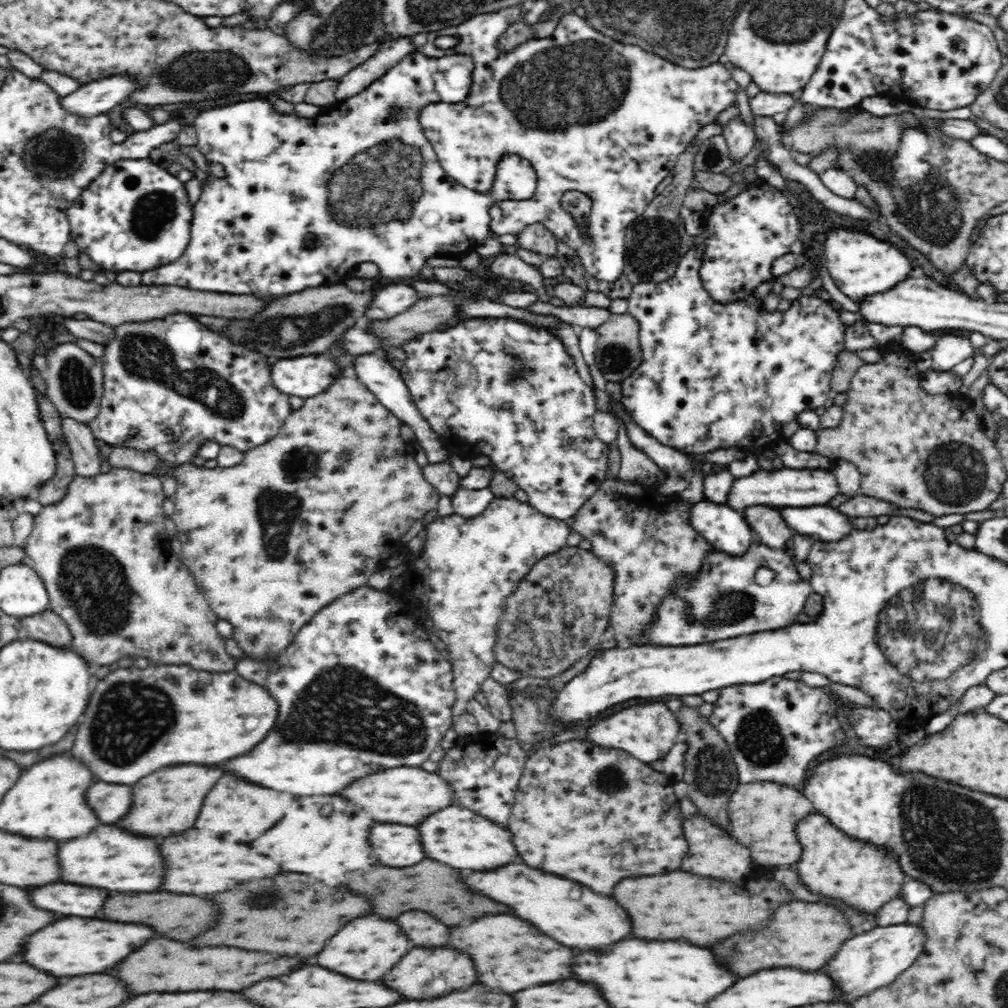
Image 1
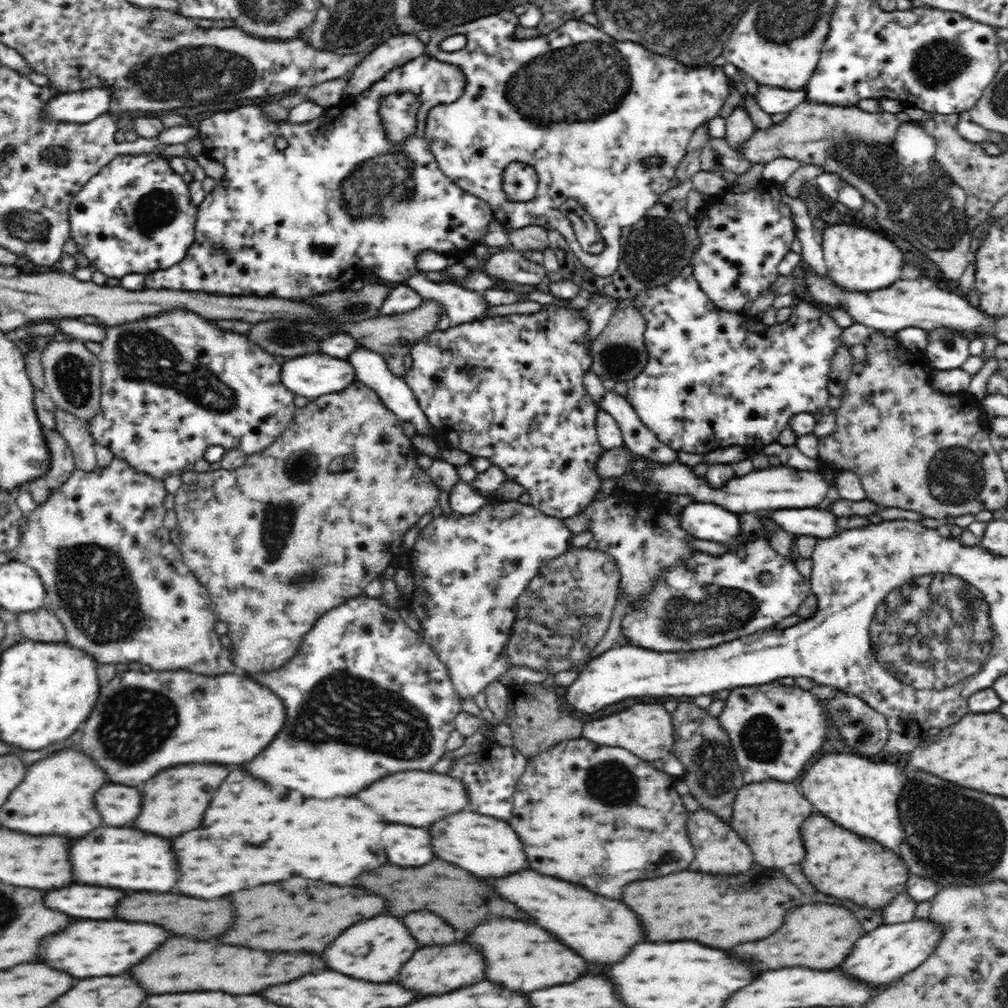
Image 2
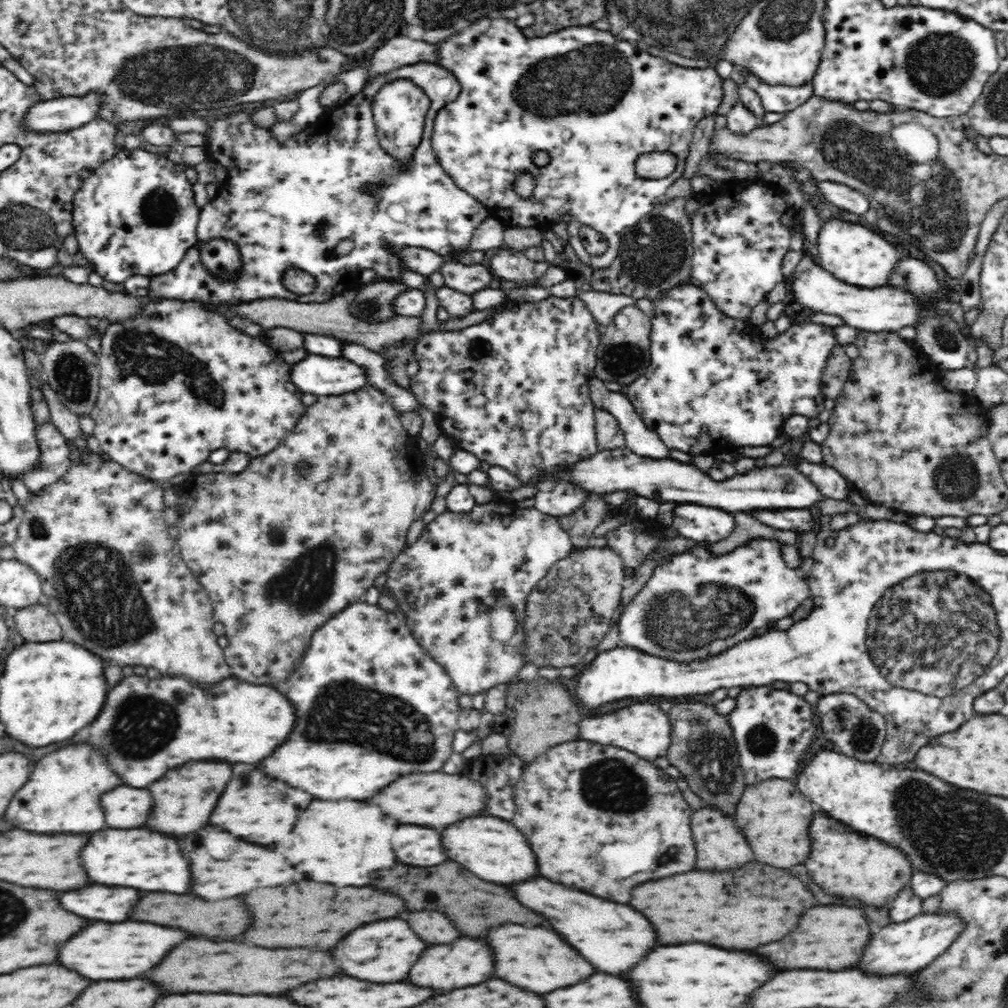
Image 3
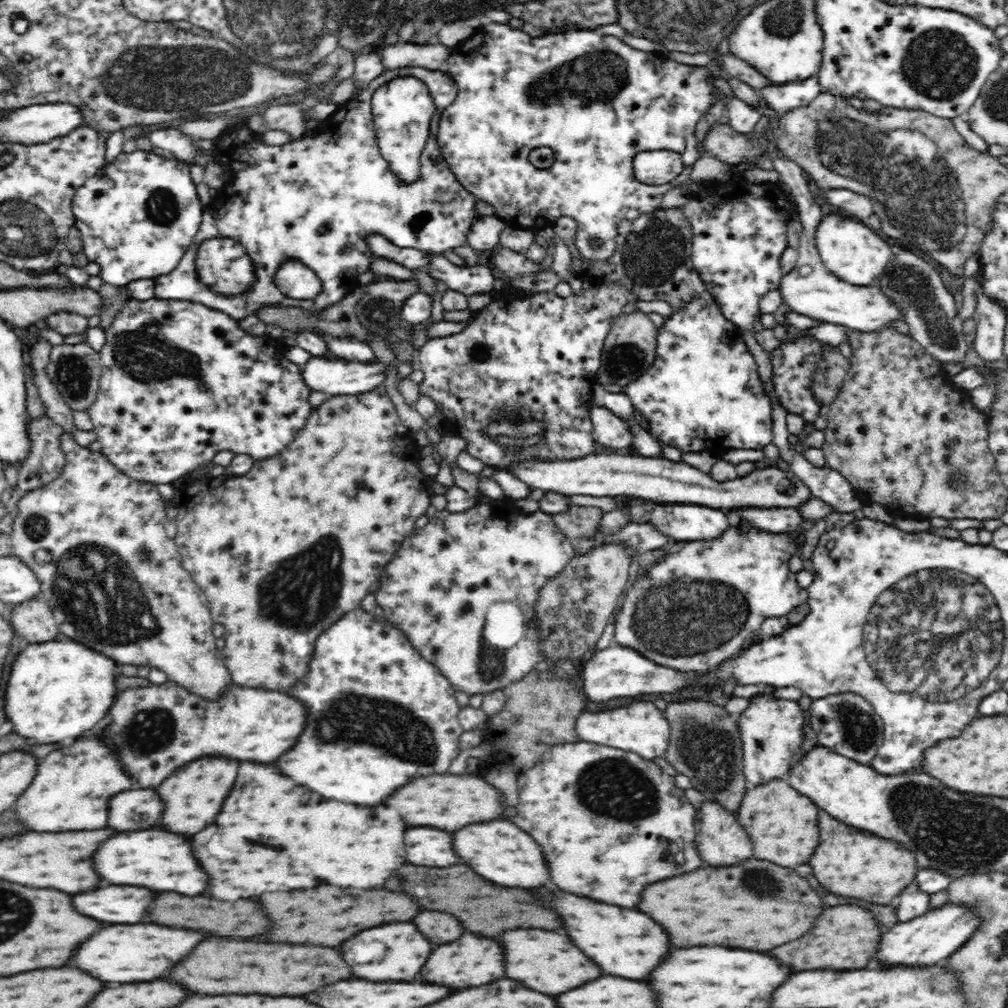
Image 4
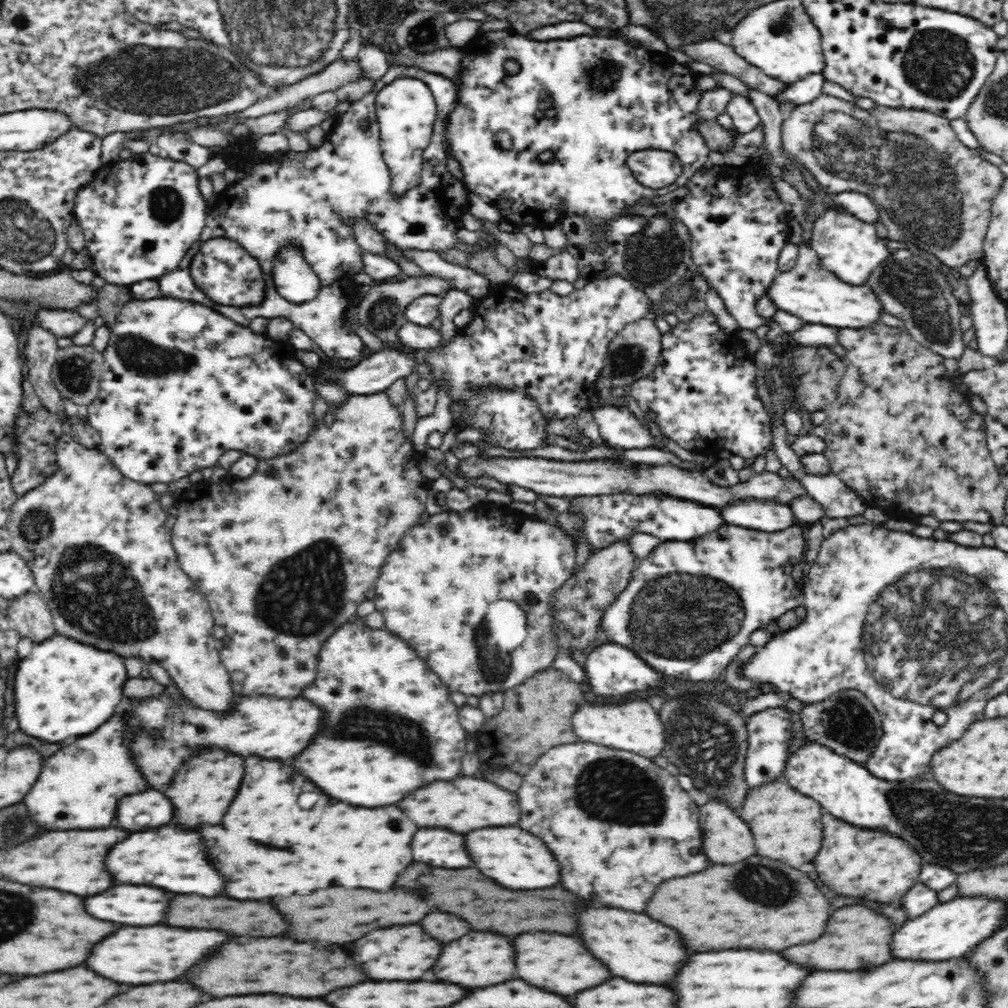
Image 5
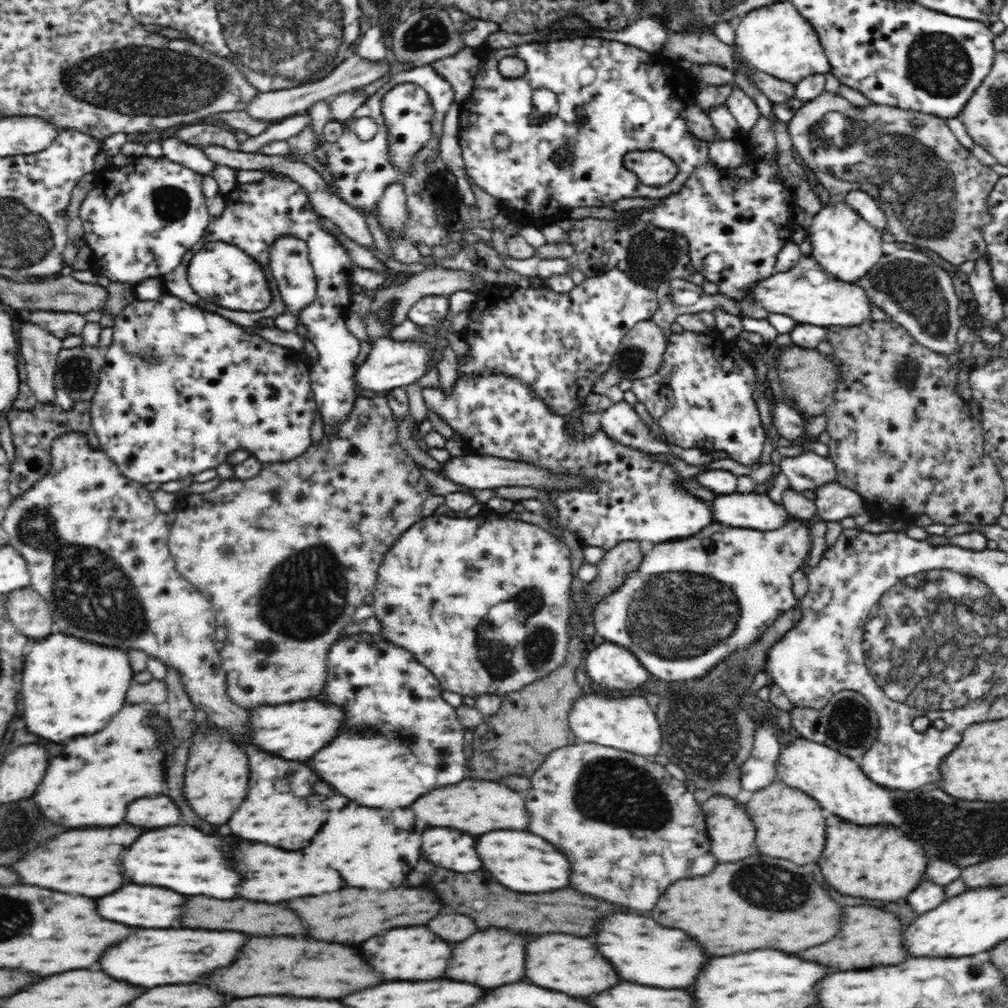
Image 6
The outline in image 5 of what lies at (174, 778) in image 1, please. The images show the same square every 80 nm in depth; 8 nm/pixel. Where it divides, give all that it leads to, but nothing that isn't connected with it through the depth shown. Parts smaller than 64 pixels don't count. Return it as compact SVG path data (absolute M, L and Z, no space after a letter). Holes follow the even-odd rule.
M210 750L210 754L198 754L198 758L190 758L190 764L178 770L174 784L166 792L176 810L174 822L184 828L220 822L226 806L230 806L230 798L234 798L234 790L238 790L238 778L242 778L242 762L244 758L222 754L222 750ZM222 760L228 760L228 764L218 764Z

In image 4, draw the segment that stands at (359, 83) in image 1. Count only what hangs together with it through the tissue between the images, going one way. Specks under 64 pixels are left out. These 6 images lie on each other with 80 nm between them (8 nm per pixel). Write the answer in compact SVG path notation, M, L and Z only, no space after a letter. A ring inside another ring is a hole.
M398 40L384 49L381 59L387 69L424 67L448 74L448 53L449 48L442 43L416 45Z

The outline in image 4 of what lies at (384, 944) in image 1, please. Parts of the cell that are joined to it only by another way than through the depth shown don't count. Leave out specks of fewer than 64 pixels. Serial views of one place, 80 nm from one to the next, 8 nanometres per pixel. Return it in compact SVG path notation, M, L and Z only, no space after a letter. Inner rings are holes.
M392 922L390 926L362 930L354 938L346 940L340 948L342 948L342 956L350 964L352 972L358 978L364 978L370 982L412 982L418 976L418 970L426 964L426 958L430 958L430 950L434 950L430 940L426 936L422 936L414 924L408 924L408 922ZM374 942L378 942L380 946L386 946L382 958L380 960L376 958L370 962L358 962L356 960L358 944L374 944Z

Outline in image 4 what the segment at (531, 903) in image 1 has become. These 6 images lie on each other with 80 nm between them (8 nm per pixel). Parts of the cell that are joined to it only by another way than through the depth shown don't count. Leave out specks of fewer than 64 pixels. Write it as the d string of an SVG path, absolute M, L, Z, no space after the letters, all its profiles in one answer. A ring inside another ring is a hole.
M538 888L540 896L548 906L552 906L564 922L564 930L574 940L574 944L590 956L606 974L622 976L630 980L642 980L666 954L670 954L670 942L666 942L666 930L650 920L646 914L628 910L624 912L618 906L608 906L604 902L594 902L590 898L580 898L574 894L566 894L562 890L550 892L546 888Z

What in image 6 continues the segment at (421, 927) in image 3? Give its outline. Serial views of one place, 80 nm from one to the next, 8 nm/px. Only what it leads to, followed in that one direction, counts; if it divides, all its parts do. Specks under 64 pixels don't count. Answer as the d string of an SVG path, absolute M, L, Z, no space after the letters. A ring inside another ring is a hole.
M458 913L436 916L434 920L430 920L428 928L448 942L462 942L462 938L470 938L470 934L478 932L478 926L474 924L473 918Z

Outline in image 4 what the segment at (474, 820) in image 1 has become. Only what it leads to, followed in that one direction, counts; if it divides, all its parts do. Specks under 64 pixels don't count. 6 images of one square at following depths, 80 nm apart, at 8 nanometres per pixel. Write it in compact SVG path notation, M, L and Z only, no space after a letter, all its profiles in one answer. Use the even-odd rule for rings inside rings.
M494 820L484 824L472 824L466 826L454 836L454 850L466 862L472 866L480 876L502 884L510 888L534 888L544 886L550 882L550 876L546 874L546 862L542 862L542 850L538 850L538 844L530 834L522 832L516 824L506 820Z

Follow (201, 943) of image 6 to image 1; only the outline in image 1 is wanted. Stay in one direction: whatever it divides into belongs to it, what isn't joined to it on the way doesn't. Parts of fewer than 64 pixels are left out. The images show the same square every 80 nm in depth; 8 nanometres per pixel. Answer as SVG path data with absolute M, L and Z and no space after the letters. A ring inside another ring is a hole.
M62 918L52 926L30 936L26 944L24 958L28 964L46 970L54 976L82 976L82 974L104 974L110 962L118 962L122 954L130 954L134 946L144 946L148 940L156 938L146 926L122 924L108 920L90 918Z

